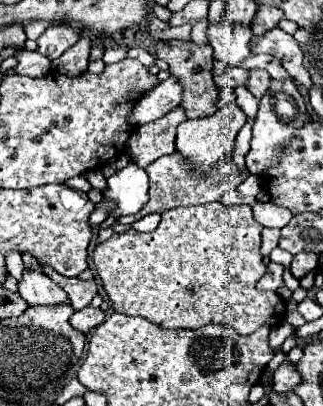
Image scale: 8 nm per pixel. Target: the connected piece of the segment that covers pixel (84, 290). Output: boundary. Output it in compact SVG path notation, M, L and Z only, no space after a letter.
M42 265L42 271L44 271L50 279L54 279L54 281L68 293L70 305L72 305L74 309L84 309L86 305L90 305L92 297L98 293L94 279L92 279L92 281L80 281L78 277L64 277L64 275L56 273L52 267L44 267L44 265Z

